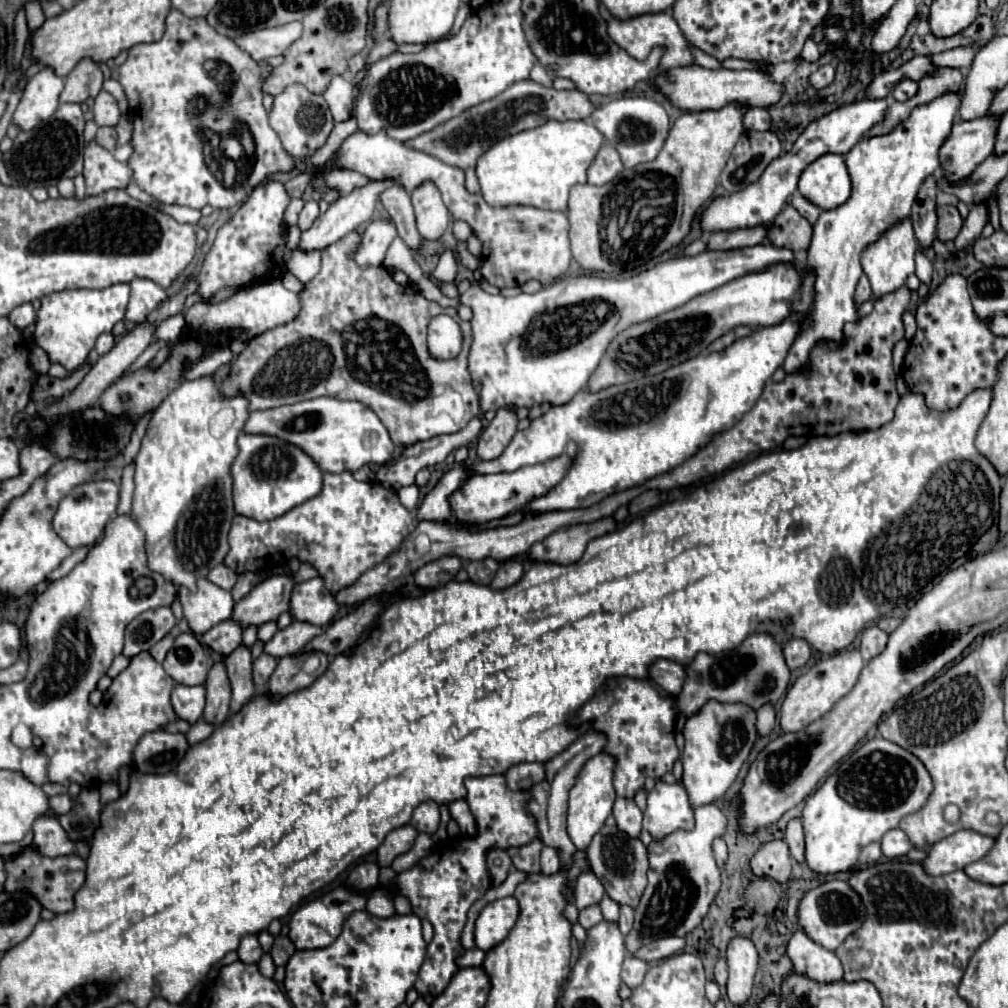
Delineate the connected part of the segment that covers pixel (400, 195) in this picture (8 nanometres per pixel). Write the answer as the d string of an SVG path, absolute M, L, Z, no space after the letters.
M396 184L394 188L386 188L386 192L382 192L380 202L386 208L386 212L390 214L390 218L394 220L394 224L398 228L398 236L404 240L404 244L410 250L420 252L422 236L416 230L414 210L412 210L412 204L410 204L410 194L402 186Z

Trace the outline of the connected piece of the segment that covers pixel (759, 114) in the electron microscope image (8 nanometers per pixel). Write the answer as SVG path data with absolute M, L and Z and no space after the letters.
M748 108L742 116L742 124L746 130L768 130L770 128L770 116L764 108Z

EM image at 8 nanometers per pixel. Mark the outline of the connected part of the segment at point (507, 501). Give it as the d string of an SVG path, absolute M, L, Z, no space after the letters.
M570 442L566 452L554 460L548 460L544 464L534 466L522 466L514 472L502 472L502 474L486 474L486 476L470 476L464 486L450 496L450 504L454 514L466 522L466 524L484 524L488 520L506 516L522 506L526 506L530 500L546 494L550 488L554 488L562 476L566 474L572 458L576 454L576 444Z

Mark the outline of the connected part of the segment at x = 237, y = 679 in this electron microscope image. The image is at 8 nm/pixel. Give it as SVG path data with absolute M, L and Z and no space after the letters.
M238 646L230 656L224 658L228 680L232 686L232 712L236 714L256 692L252 684L252 660L250 650Z

